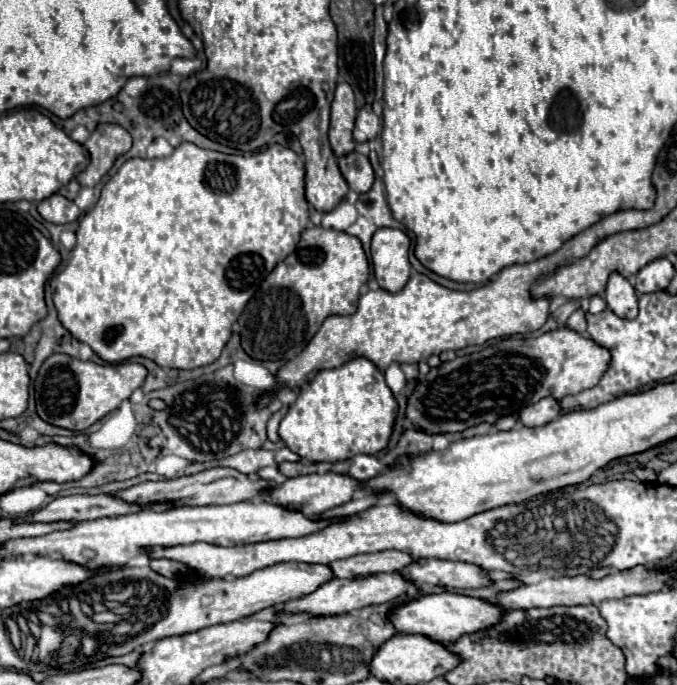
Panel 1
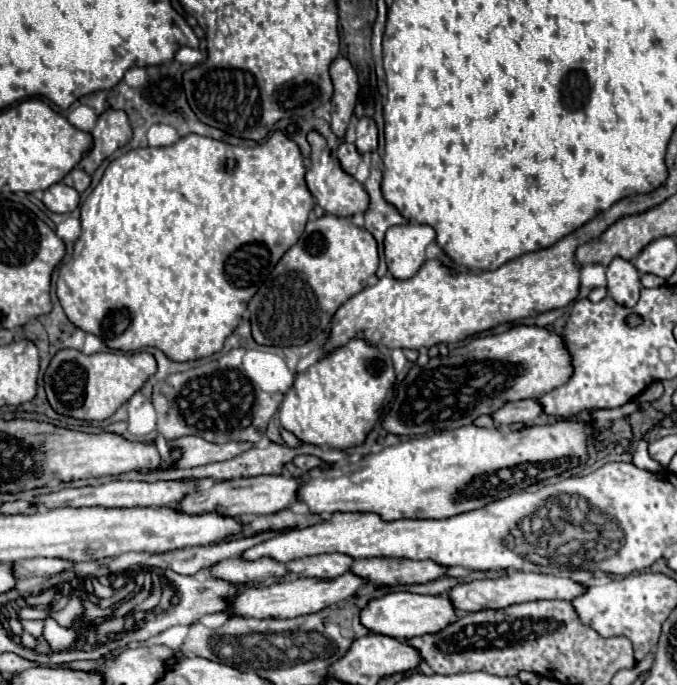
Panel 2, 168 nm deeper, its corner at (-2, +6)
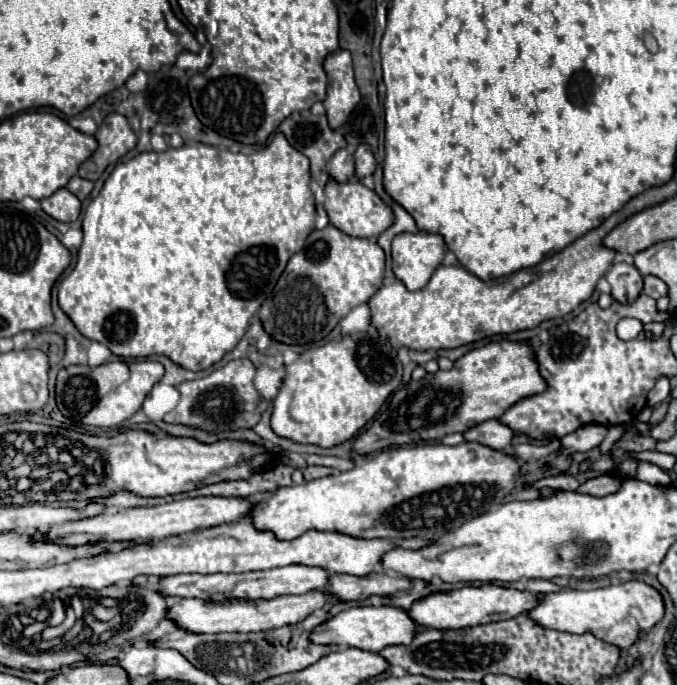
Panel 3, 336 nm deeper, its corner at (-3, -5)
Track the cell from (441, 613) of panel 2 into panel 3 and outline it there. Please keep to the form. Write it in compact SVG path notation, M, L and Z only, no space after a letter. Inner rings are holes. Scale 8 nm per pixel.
M369 605L369 607L353 607L331 617L311 633L311 641L325 645L335 643L339 647L357 647L379 653L389 645L409 645L415 635L417 635L417 625L405 609L399 609L395 605L385 605L385 607Z

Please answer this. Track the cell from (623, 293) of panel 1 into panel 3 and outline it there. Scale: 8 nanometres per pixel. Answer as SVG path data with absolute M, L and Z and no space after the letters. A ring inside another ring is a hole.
M617 263L613 265L605 279L611 285L611 297L623 305L631 305L637 301L637 297L643 291L643 277L641 273L627 263Z

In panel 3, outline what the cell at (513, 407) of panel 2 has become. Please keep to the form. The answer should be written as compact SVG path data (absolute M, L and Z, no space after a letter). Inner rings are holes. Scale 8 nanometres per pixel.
M489 419L489 421L469 429L463 435L467 441L477 441L477 443L483 443L483 445L503 451L503 449L511 449L511 441L513 441L515 431L497 419Z

